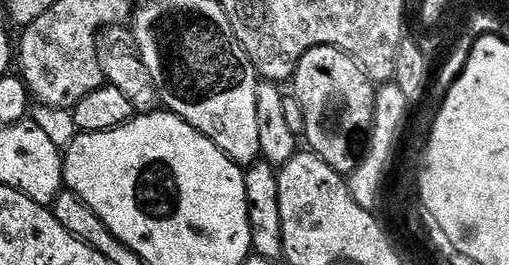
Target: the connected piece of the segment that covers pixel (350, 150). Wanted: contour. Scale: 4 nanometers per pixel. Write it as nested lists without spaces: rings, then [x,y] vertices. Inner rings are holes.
[[[318,46],[309,48],[305,56],[295,69],[293,79],[293,96],[301,104],[301,112],[305,112],[305,128],[302,137],[309,145],[310,153],[316,154],[329,168],[333,168],[338,174],[350,176],[359,166],[361,155],[365,150],[373,124],[373,112],[375,111],[376,83],[367,75],[343,50],[336,46]]]

